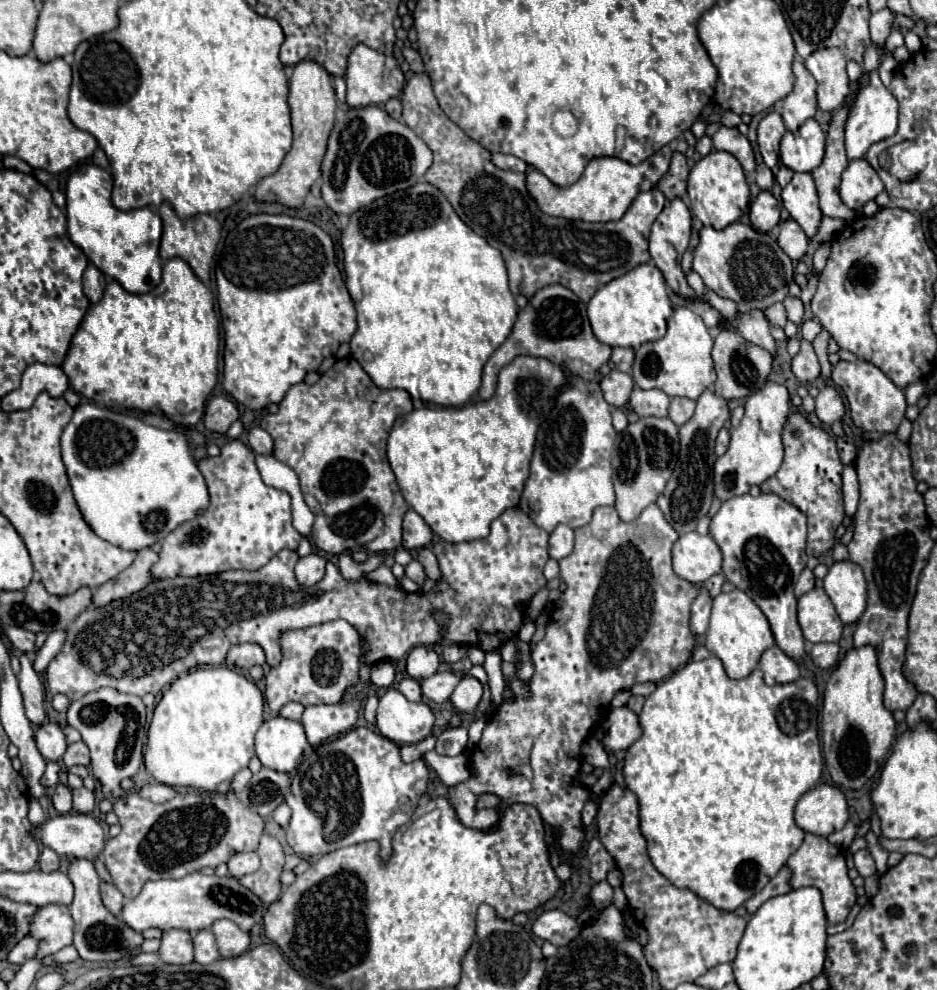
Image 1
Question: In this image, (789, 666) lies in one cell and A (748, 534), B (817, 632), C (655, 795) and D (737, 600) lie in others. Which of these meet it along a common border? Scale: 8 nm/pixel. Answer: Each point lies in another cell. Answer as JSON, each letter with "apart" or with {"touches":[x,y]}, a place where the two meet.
{"A":{"touches":[786,654]},"B":"apart","C":{"touches":[775,683]},"D":{"touches":[762,654]}}

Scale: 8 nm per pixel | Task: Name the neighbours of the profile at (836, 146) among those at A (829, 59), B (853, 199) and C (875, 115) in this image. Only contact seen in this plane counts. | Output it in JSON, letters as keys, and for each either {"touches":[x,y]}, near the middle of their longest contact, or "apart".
{"A":{"touches":[840,106]},"B":{"touches":[840,194]},"C":{"touches":[843,132]}}

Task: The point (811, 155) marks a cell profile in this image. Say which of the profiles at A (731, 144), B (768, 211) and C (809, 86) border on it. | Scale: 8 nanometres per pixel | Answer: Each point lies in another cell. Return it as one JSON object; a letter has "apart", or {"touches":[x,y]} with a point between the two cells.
{"A":"apart","B":"apart","C":{"touches":[800,126]}}

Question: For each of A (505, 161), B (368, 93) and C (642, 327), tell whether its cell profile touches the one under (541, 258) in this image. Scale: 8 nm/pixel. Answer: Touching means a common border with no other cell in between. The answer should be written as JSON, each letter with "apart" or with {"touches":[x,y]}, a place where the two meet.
{"A":{"touches":[503,169]},"B":{"touches":[403,87]},"C":{"touches":[614,279]}}

